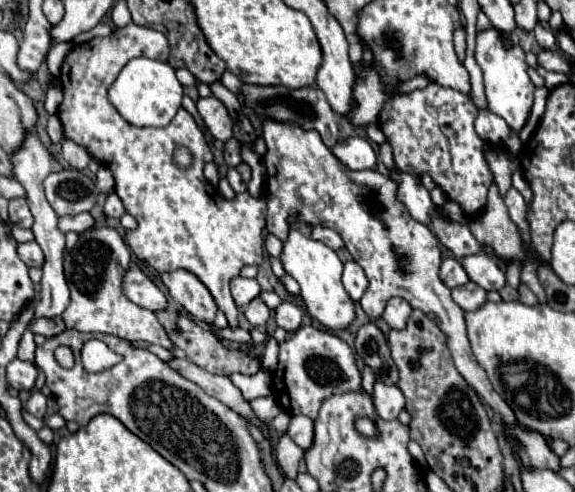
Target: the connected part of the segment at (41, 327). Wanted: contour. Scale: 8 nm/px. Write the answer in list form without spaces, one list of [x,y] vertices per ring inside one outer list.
[[[59,316],[57,318],[39,318],[31,324],[31,330],[35,334],[43,334],[45,338],[51,338],[51,336],[65,332],[65,322]]]

